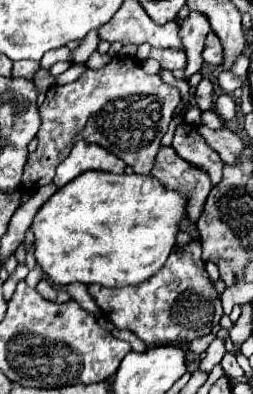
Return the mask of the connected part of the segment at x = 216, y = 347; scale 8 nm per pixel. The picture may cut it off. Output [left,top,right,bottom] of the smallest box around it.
[199,338,226,373]

